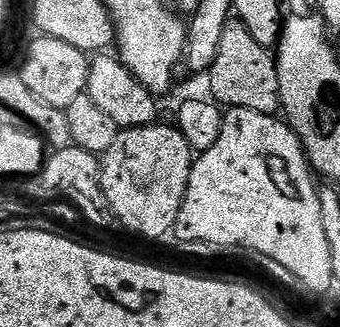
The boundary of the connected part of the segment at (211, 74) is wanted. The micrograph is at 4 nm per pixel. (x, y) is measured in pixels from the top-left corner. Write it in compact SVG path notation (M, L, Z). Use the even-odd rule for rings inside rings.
M230 19L226 23L218 54L208 69L207 78L209 89L213 92L212 100L222 107L272 114L276 114L281 108L276 56L259 43L255 43L251 31L247 31L242 21Z

